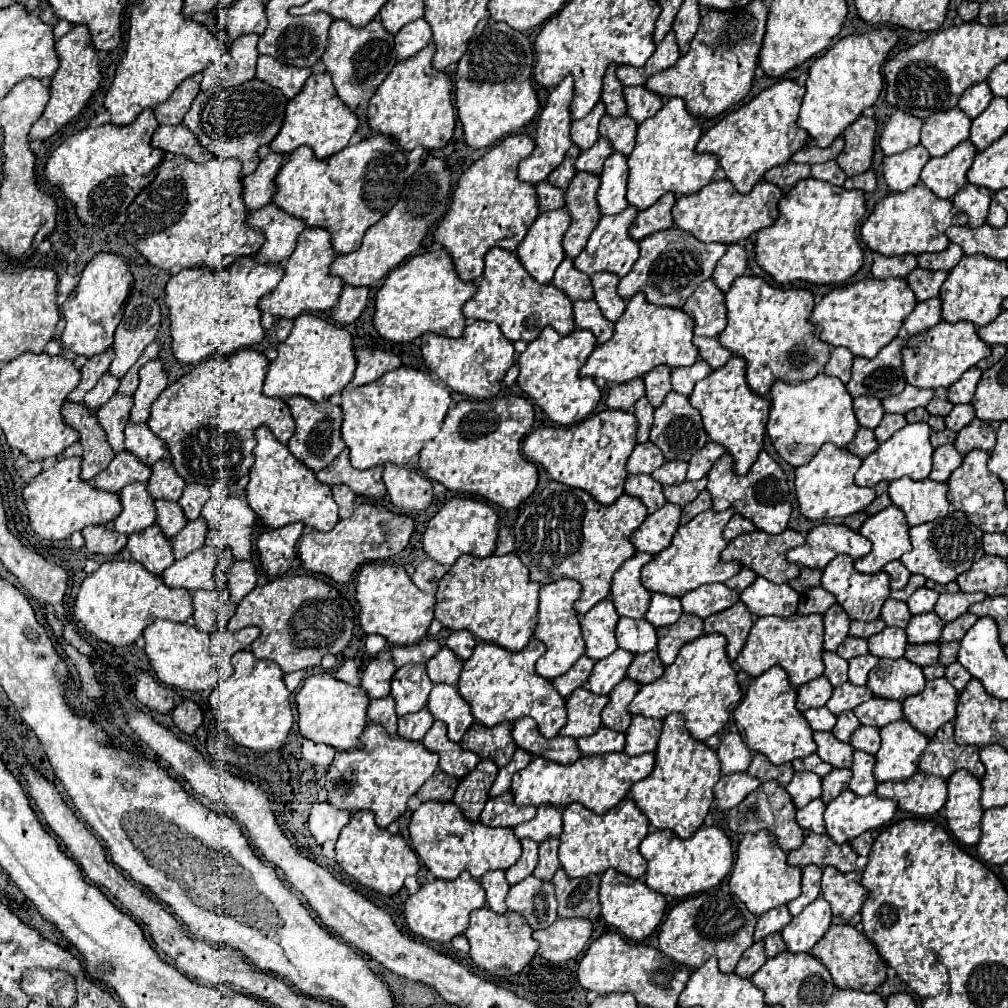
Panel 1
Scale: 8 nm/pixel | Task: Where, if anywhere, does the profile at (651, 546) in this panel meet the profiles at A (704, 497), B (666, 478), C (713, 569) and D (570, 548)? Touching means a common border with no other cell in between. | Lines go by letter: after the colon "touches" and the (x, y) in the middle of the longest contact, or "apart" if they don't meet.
A: touches (680, 517)
B: apart
C: touches (670, 543)
D: touches (635, 531)

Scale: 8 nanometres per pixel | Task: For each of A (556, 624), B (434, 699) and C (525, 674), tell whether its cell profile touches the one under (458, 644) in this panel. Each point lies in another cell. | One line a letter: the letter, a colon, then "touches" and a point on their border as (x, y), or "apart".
A: apart
B: apart
C: touches (473, 650)

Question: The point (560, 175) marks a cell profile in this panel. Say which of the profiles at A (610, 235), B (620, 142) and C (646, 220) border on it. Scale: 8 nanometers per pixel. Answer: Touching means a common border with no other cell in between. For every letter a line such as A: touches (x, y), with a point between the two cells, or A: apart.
A: apart
B: apart
C: apart

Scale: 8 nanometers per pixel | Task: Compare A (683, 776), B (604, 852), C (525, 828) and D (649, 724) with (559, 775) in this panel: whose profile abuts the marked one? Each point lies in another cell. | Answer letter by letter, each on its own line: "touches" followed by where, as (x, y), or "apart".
A: touches (644, 777)
B: touches (591, 809)
C: touches (552, 804)
D: touches (637, 755)

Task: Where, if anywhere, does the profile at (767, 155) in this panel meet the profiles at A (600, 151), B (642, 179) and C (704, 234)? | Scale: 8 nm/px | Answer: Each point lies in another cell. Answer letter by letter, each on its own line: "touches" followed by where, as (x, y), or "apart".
A: apart
B: touches (706, 152)
C: touches (740, 191)

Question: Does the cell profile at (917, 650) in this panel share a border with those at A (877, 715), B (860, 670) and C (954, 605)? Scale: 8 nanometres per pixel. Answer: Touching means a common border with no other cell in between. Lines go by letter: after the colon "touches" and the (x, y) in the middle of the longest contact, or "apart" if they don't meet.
A: apart
B: apart
C: apart

